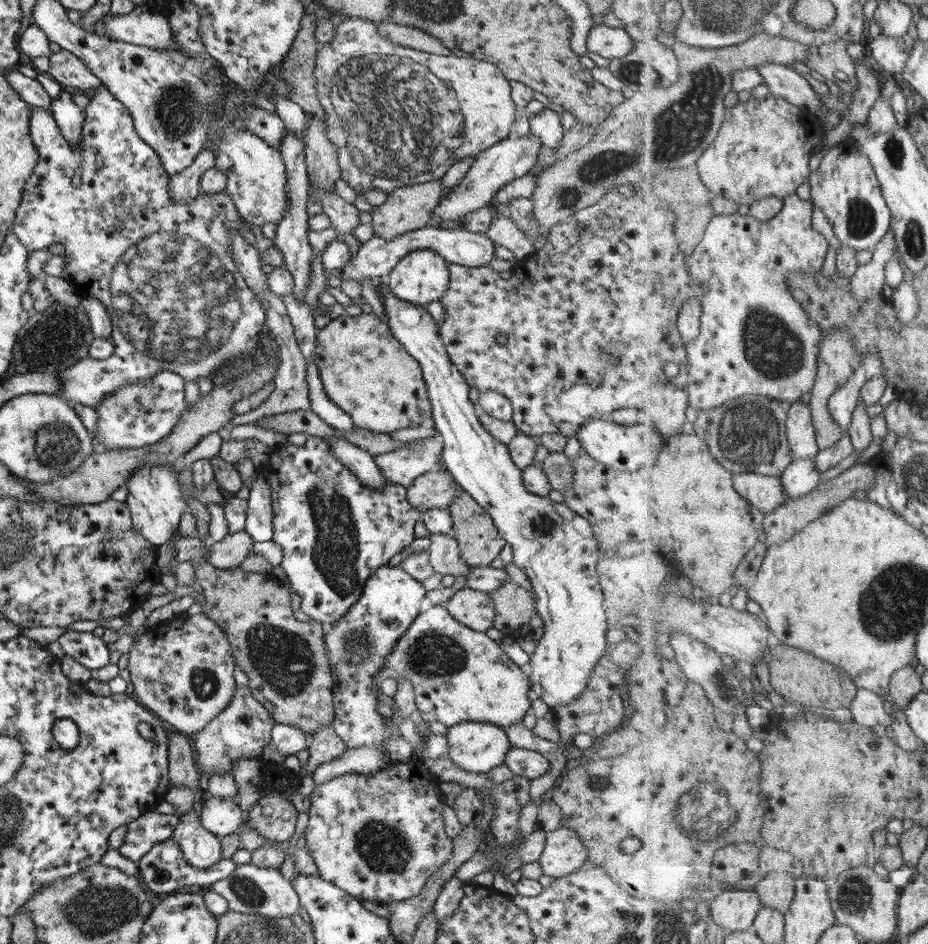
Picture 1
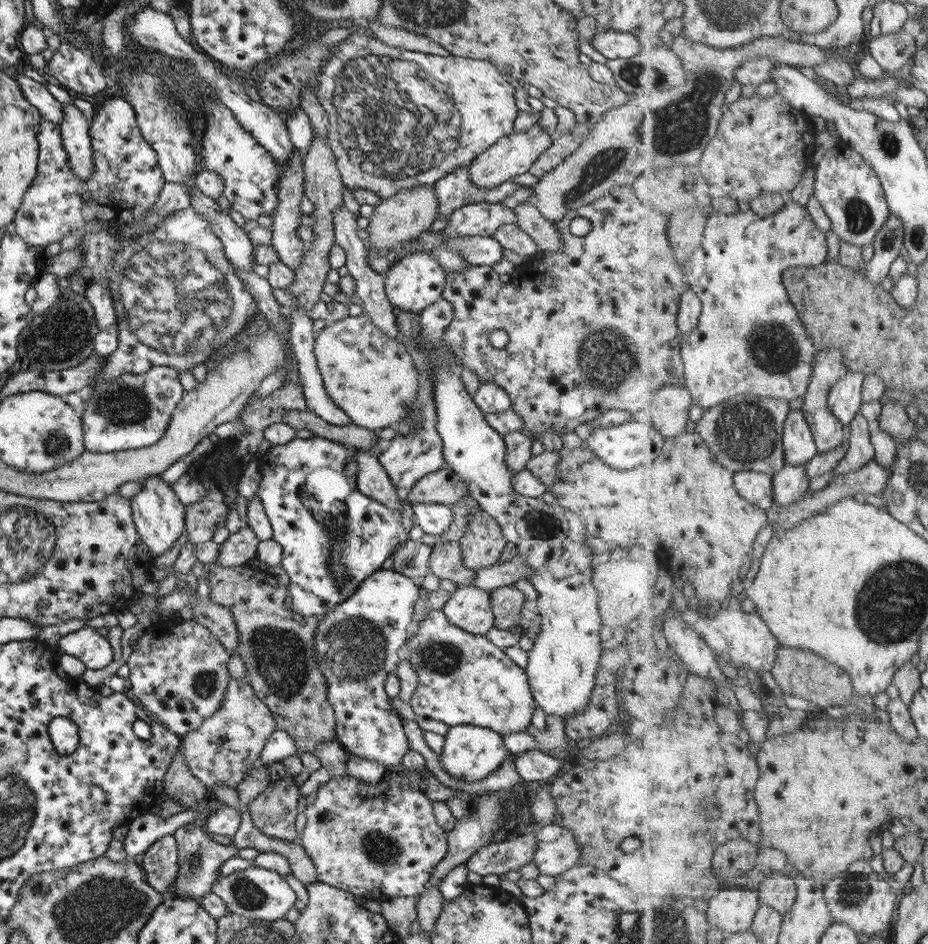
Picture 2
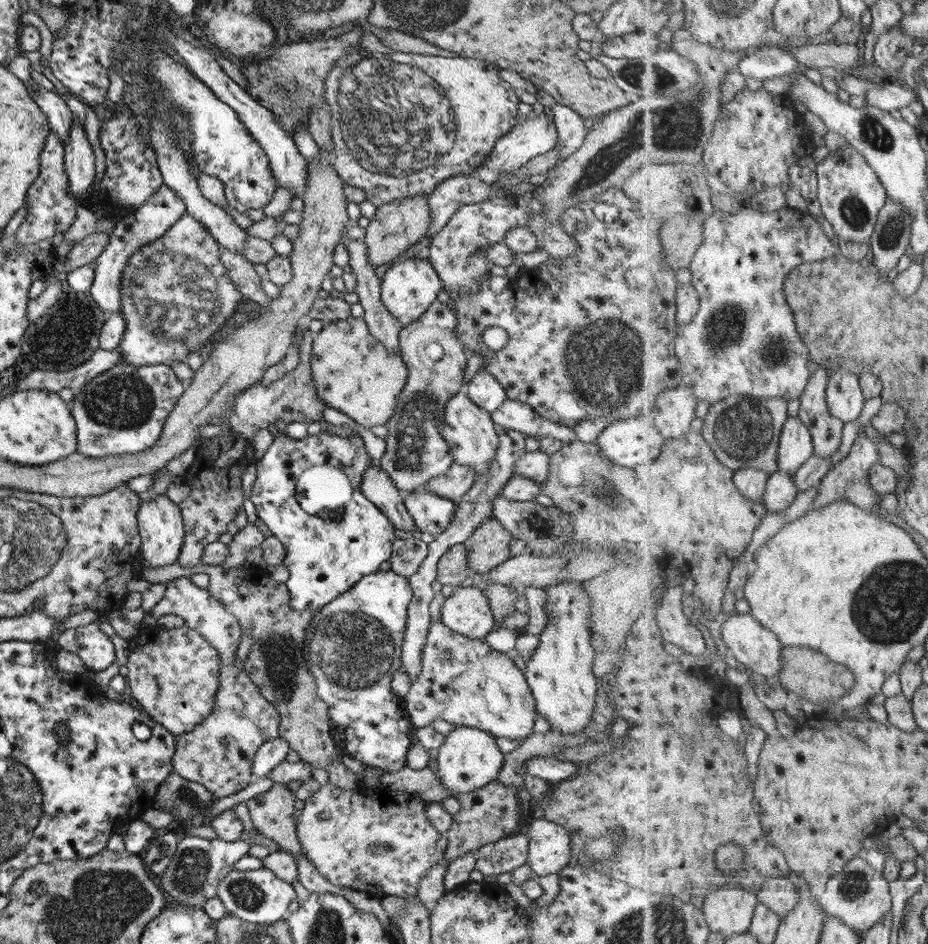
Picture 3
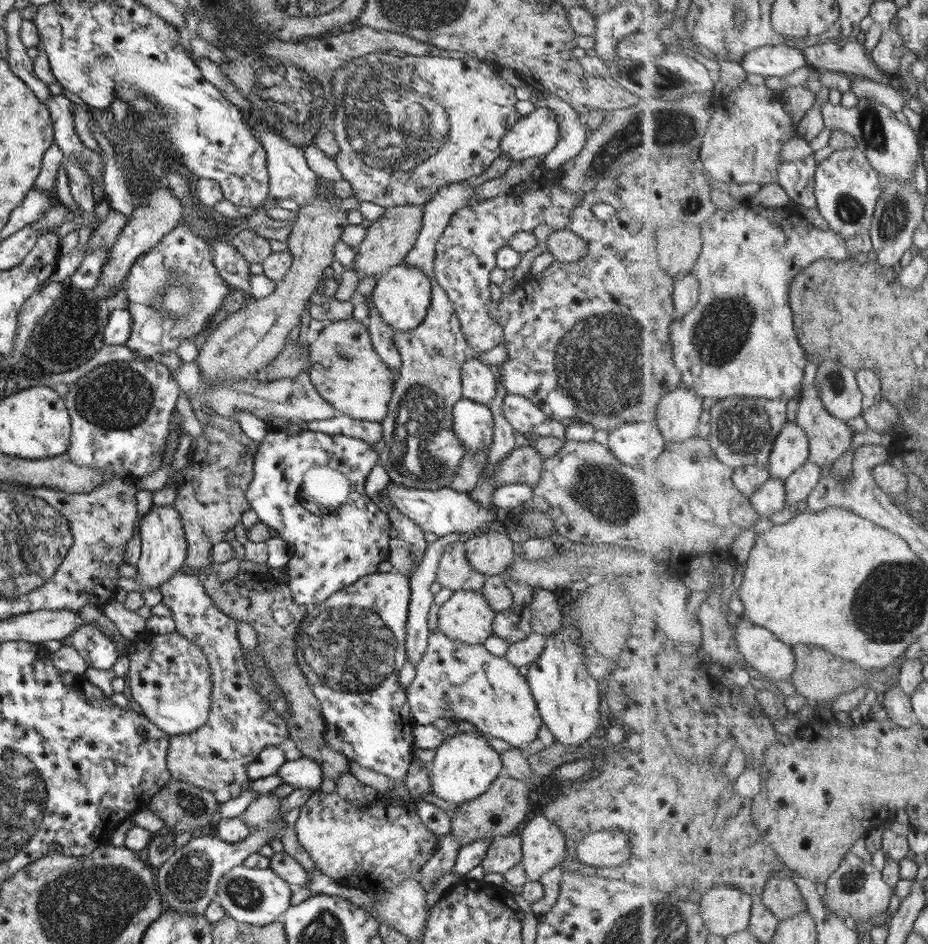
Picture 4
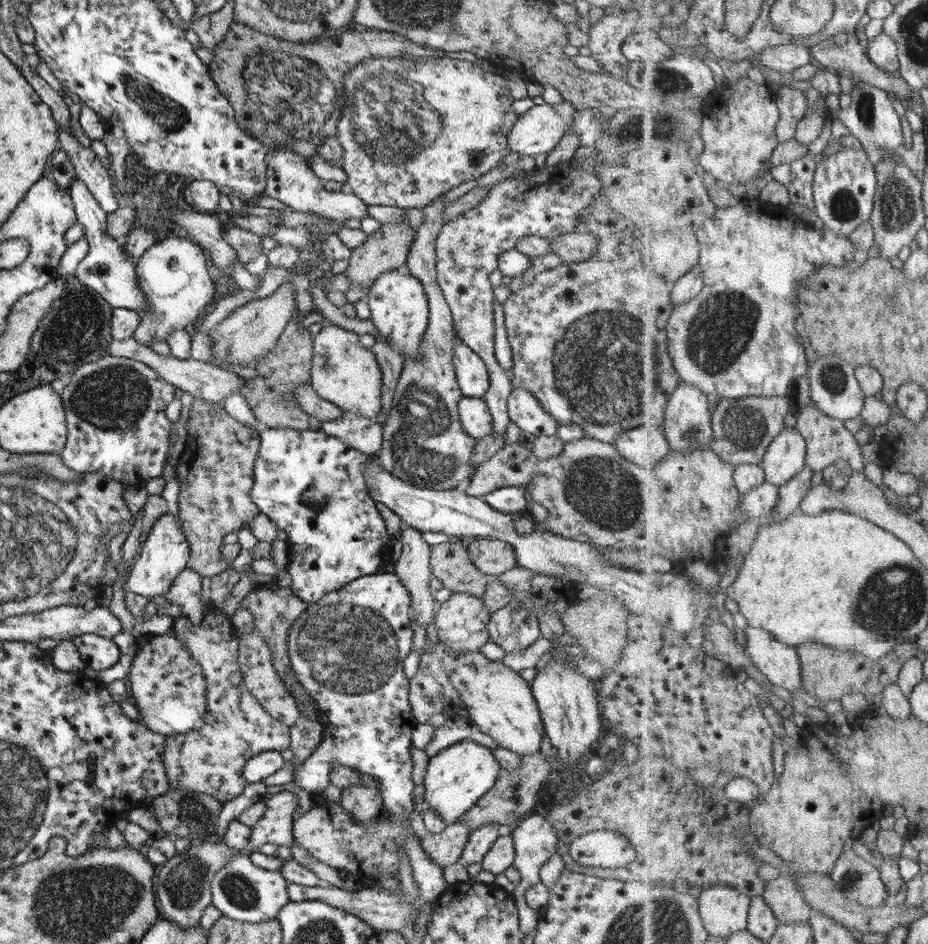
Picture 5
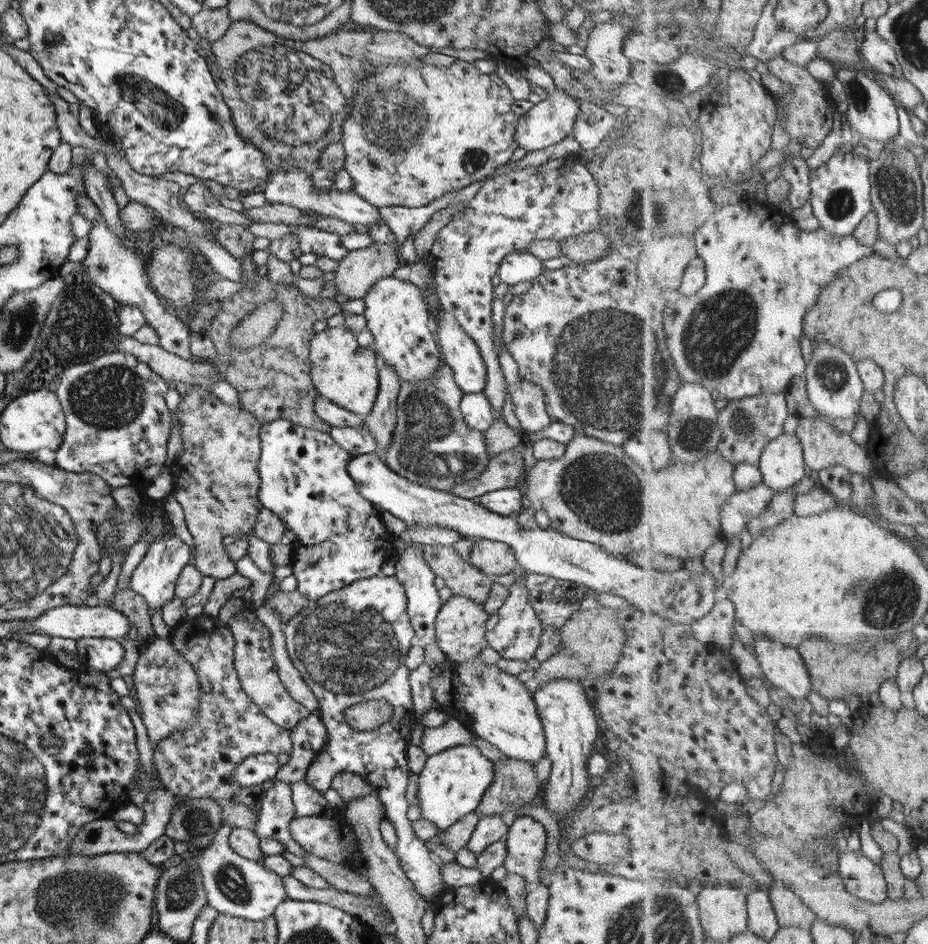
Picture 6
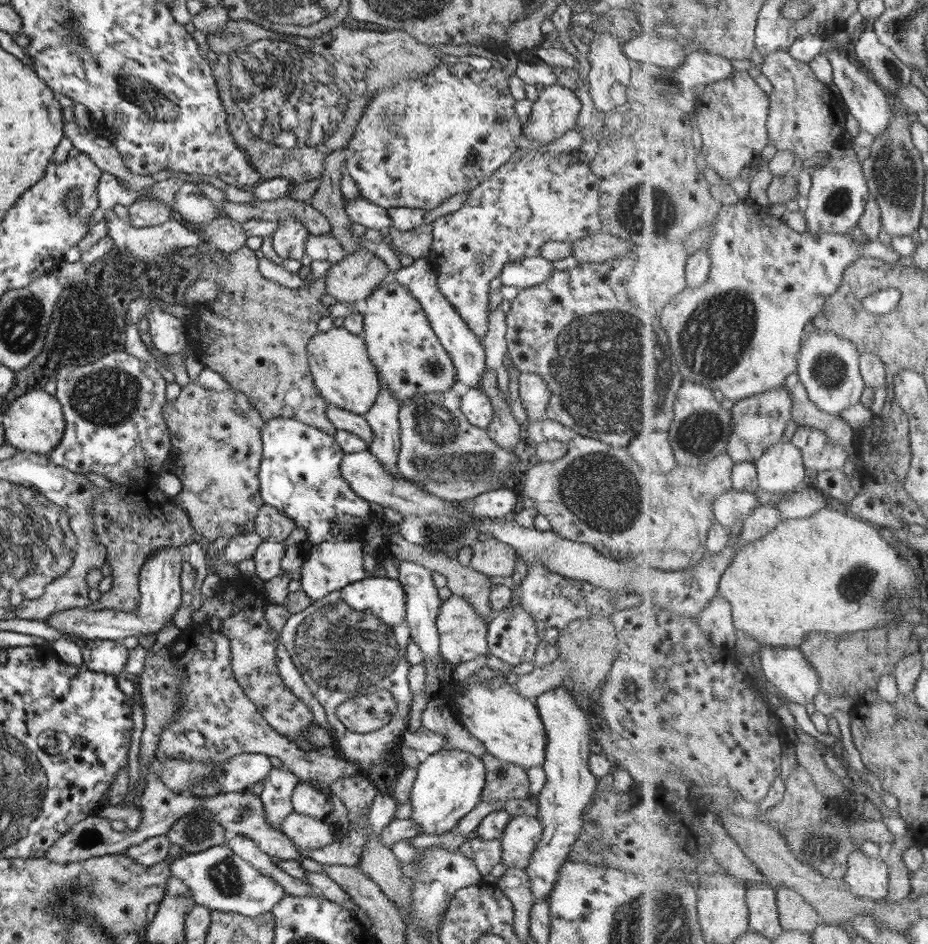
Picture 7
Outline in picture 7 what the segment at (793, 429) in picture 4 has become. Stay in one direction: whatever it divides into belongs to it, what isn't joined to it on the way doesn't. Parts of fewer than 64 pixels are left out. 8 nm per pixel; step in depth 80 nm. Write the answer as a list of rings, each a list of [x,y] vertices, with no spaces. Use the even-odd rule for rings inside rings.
[[[792,440],[786,442],[778,442],[767,449],[767,452],[759,457],[756,462],[759,475],[760,489],[771,494],[777,492],[789,492],[790,490],[800,488],[801,482],[807,483],[807,472],[805,472],[805,462],[802,450],[792,443]]]

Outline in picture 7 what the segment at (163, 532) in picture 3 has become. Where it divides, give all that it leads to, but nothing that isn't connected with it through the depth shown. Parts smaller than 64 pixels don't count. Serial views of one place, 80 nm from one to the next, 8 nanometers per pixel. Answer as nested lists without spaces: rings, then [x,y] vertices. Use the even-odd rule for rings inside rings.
[[[181,547],[157,549],[146,558],[146,561],[143,561],[138,572],[137,586],[140,592],[140,603],[137,609],[131,610],[131,612],[123,612],[107,609],[89,611],[85,608],[71,608],[71,610],[52,611],[51,616],[44,622],[55,631],[88,640],[99,639],[121,642],[129,636],[137,639],[142,636],[149,636],[149,634],[156,636],[158,630],[163,627],[173,626],[171,619],[180,605],[182,590],[179,575],[183,562]]]

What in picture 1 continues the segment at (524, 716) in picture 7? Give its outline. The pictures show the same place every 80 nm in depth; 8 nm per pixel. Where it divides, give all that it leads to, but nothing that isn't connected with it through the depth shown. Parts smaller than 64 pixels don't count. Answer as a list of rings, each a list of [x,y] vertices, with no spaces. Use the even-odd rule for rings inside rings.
[[[443,605],[419,612],[403,636],[395,642],[391,652],[384,658],[384,666],[392,668],[401,679],[407,679],[413,687],[416,720],[418,722],[440,722],[453,726],[463,721],[486,722],[501,728],[522,721],[532,698],[530,684],[524,668],[519,668],[493,640],[484,632],[475,632],[455,622]]]

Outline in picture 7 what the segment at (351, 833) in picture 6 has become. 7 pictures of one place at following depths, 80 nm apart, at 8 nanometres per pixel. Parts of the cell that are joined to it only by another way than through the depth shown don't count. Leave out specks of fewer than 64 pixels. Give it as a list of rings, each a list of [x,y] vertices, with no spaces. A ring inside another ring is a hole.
[[[295,811],[283,819],[280,831],[295,846],[307,850],[329,846],[339,837],[337,828],[332,829],[330,821],[318,821],[312,816],[297,814]]]

